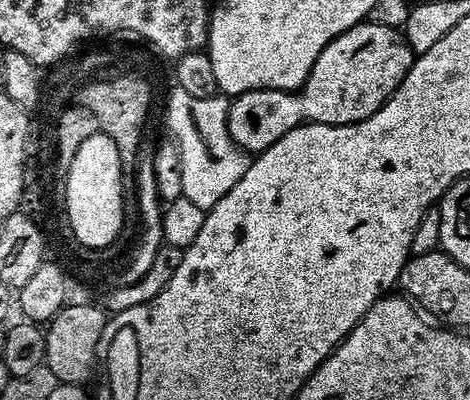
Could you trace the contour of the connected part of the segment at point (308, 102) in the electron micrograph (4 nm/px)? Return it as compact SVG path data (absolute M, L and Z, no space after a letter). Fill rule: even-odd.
M371 22L355 24L350 30L346 30L340 36L335 36L318 54L306 82L298 89L300 96L295 100L295 95L263 88L262 90L250 90L241 96L235 97L228 106L228 131L232 139L241 148L249 153L257 153L259 150L269 148L282 134L286 134L290 127L288 111L297 104L305 121L314 124L357 124L358 121L373 116L386 101L396 92L396 87L404 81L404 76L412 68L414 53L407 40L397 29Z

